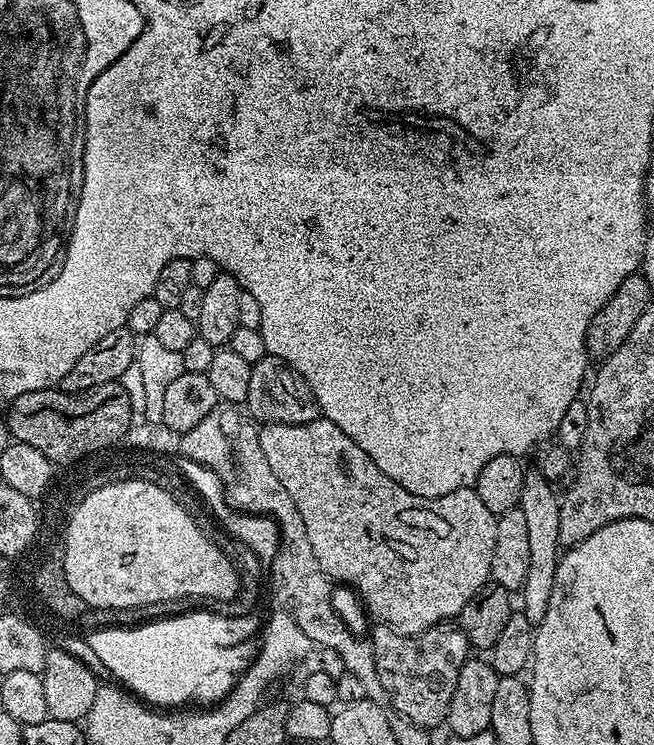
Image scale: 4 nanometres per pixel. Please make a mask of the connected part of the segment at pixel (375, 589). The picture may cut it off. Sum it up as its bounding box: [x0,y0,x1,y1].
[259,418,496,636]

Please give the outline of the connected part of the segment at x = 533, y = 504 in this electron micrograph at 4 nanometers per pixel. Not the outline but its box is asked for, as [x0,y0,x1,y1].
[518,468,562,627]

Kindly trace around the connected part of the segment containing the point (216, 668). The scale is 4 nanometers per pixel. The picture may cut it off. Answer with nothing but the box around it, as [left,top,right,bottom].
[86,616,260,706]

